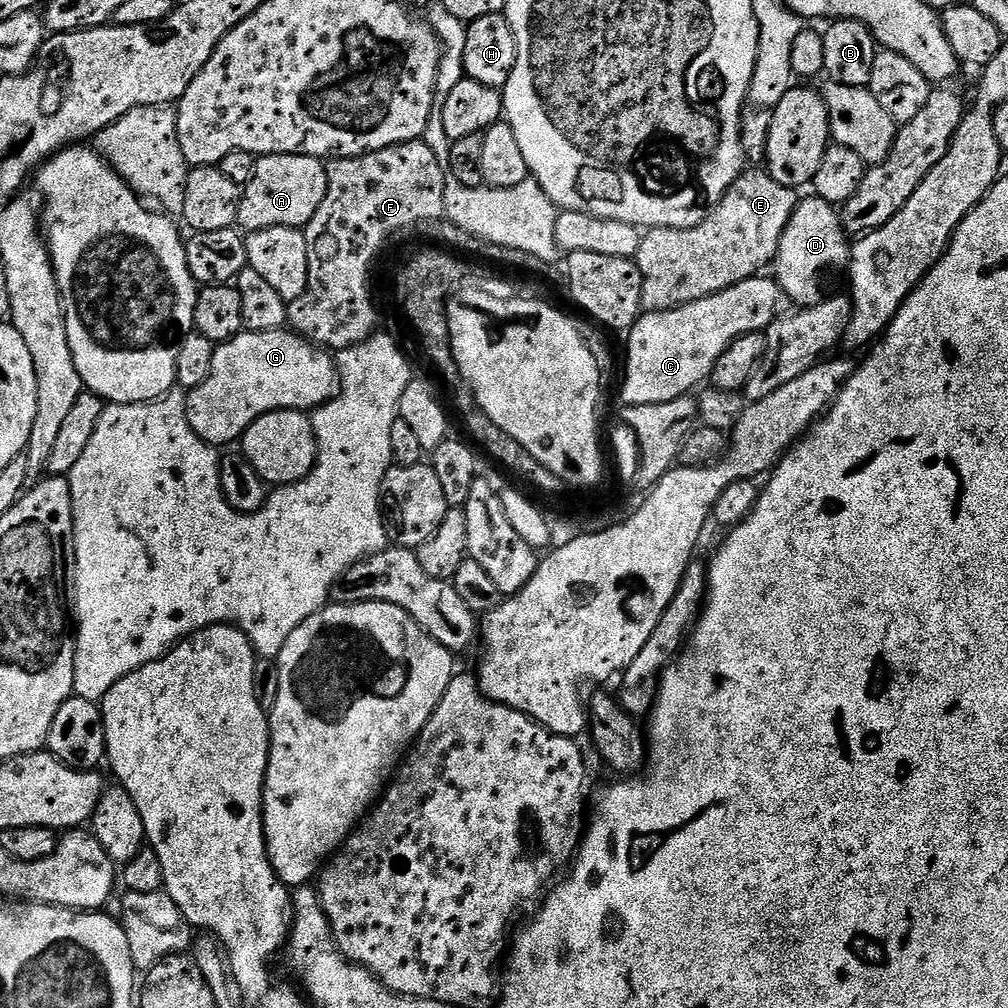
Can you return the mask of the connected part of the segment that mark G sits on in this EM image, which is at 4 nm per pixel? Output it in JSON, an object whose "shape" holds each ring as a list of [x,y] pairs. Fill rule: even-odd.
{"shape":[[[244,330],[232,340],[217,343],[210,378],[206,378],[202,386],[187,393],[188,421],[207,444],[221,446],[220,444],[232,444],[235,440],[237,443],[243,437],[244,431],[260,416],[265,416],[268,412],[279,412],[282,408],[315,410],[332,399],[337,391],[338,369],[335,359],[327,351],[317,348],[315,344],[309,344],[303,336],[297,336],[291,330]]]}

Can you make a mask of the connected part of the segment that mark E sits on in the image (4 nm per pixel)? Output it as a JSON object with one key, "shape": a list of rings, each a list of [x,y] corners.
{"shape":[[[745,170],[734,182],[734,186],[730,186],[730,190],[722,198],[722,202],[708,217],[701,222],[697,228],[649,228],[643,233],[640,249],[634,257],[636,265],[640,268],[640,273],[644,279],[642,286],[642,302],[644,308],[650,312],[665,312],[671,308],[676,308],[680,304],[689,304],[695,300],[701,300],[707,296],[718,294],[722,290],[726,290],[730,286],[734,286],[743,280],[749,280],[752,276],[759,276],[765,271],[764,267],[771,265],[776,258],[776,251],[780,249],[782,242],[782,234],[786,230],[786,226],[790,222],[790,218],[794,214],[798,203],[797,189],[790,186],[782,186],[782,182],[774,182],[774,178],[766,170]]]}

